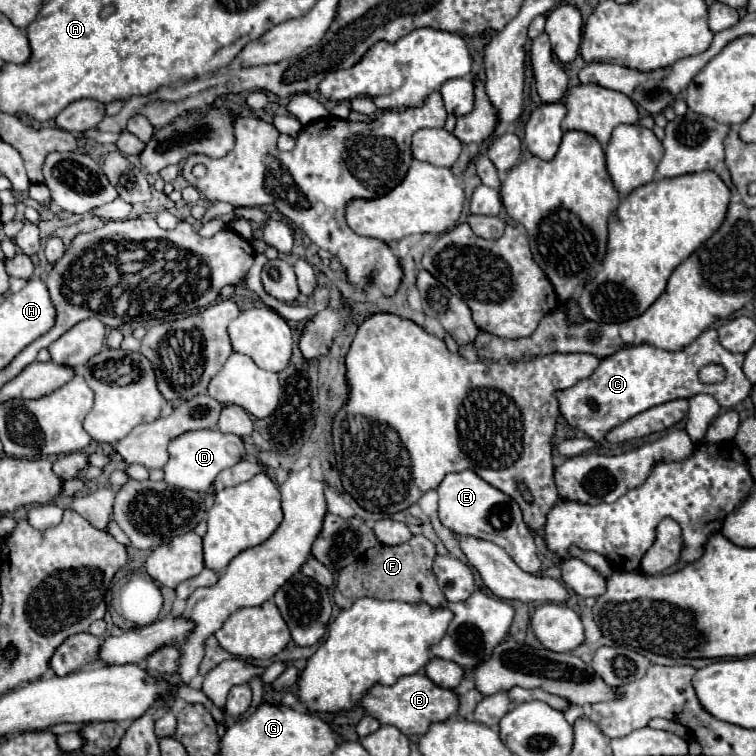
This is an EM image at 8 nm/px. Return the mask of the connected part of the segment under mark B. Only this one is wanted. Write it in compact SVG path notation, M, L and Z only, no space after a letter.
M412 674L412 676L402 676L394 686L376 684L362 696L360 706L368 716L376 718L380 724L392 724L398 730L402 730L406 736L414 738L422 736L430 722L442 722L452 714L456 714L458 698L452 690L436 686L428 676Z

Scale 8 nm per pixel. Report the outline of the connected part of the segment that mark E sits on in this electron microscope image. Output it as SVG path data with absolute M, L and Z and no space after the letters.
M472 470L448 474L438 486L438 496L440 496L440 508L438 508L440 522L448 530L460 536L474 536L474 538L482 538L482 540L498 544L510 554L510 558L522 570L530 574L536 574L540 570L540 560L536 556L536 544L534 544L532 530L524 524L520 506L510 496L506 496L498 488L484 482Z

